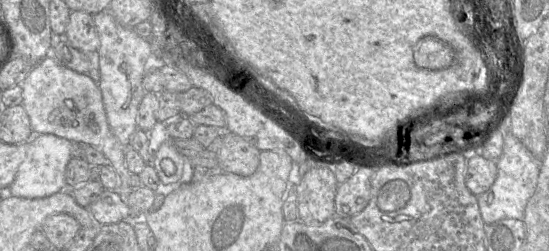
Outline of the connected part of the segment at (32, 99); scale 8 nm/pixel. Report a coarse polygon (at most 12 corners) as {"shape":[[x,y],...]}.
{"shape":[[47,55],[20,86],[33,134],[102,152],[127,204],[132,173],[98,84]]}

